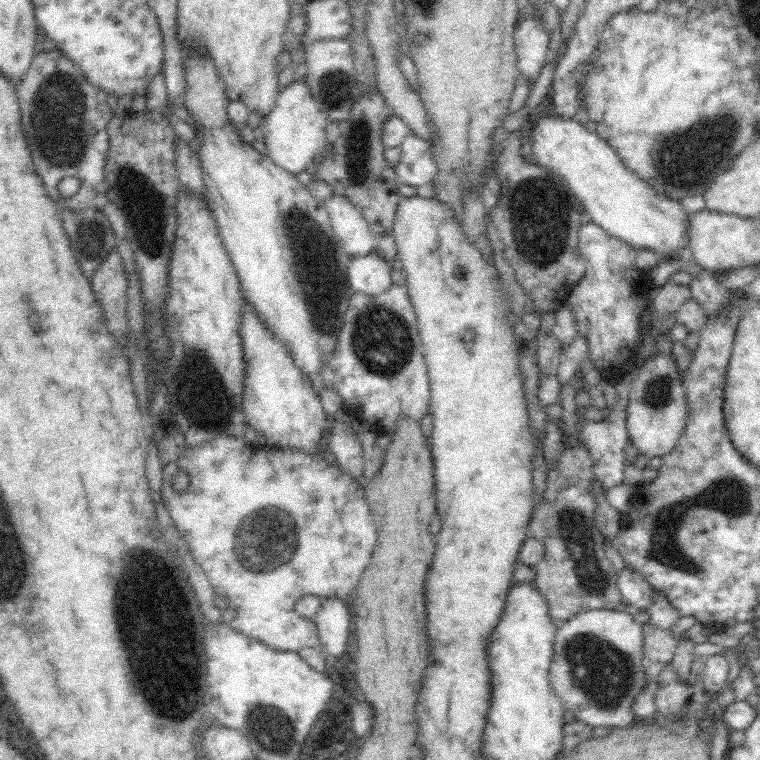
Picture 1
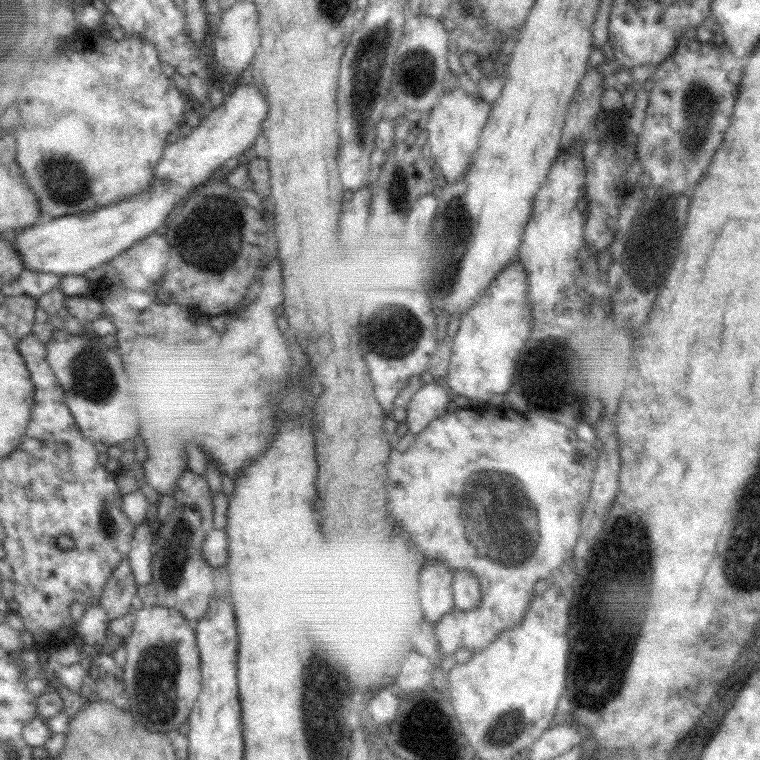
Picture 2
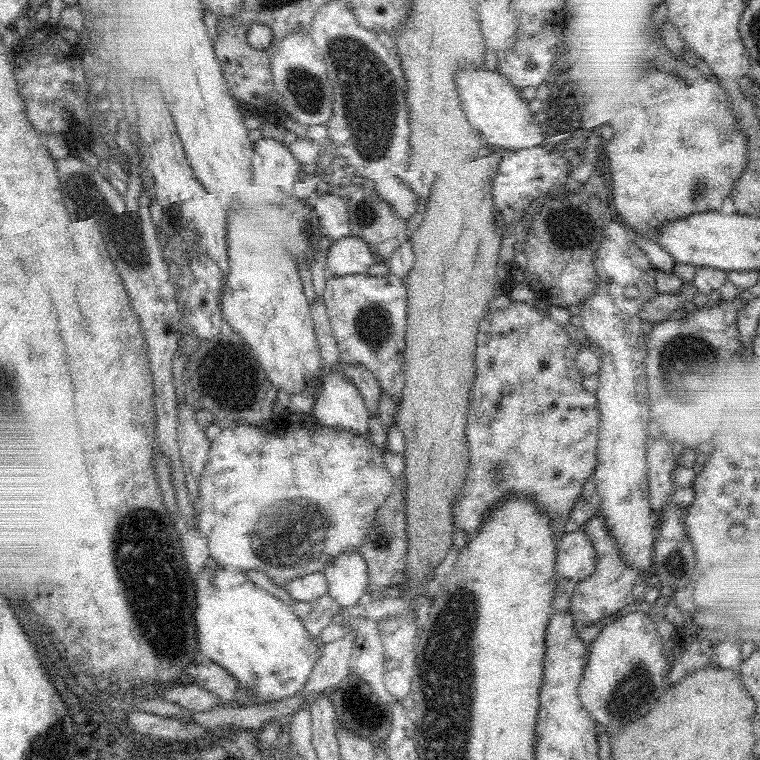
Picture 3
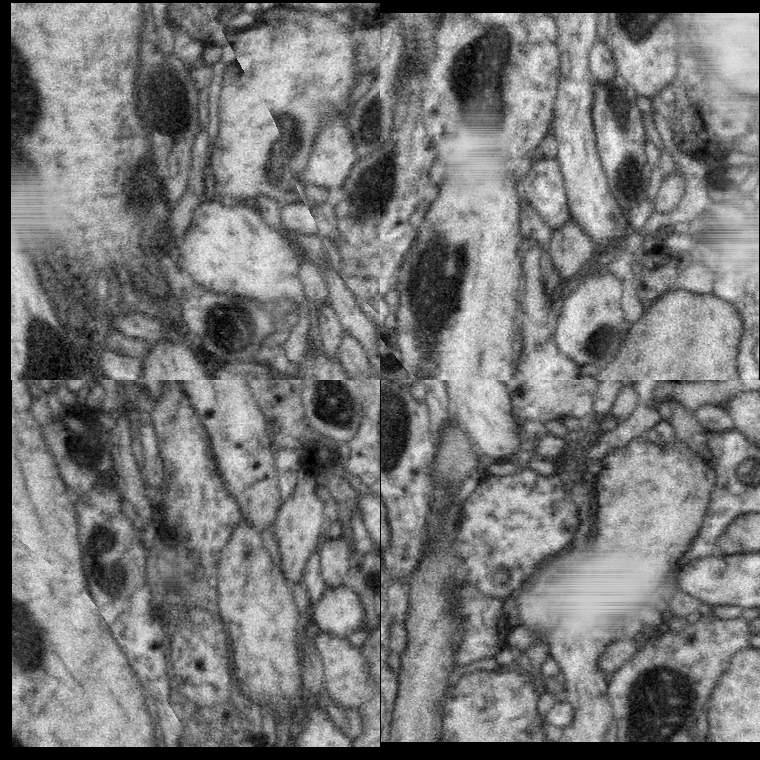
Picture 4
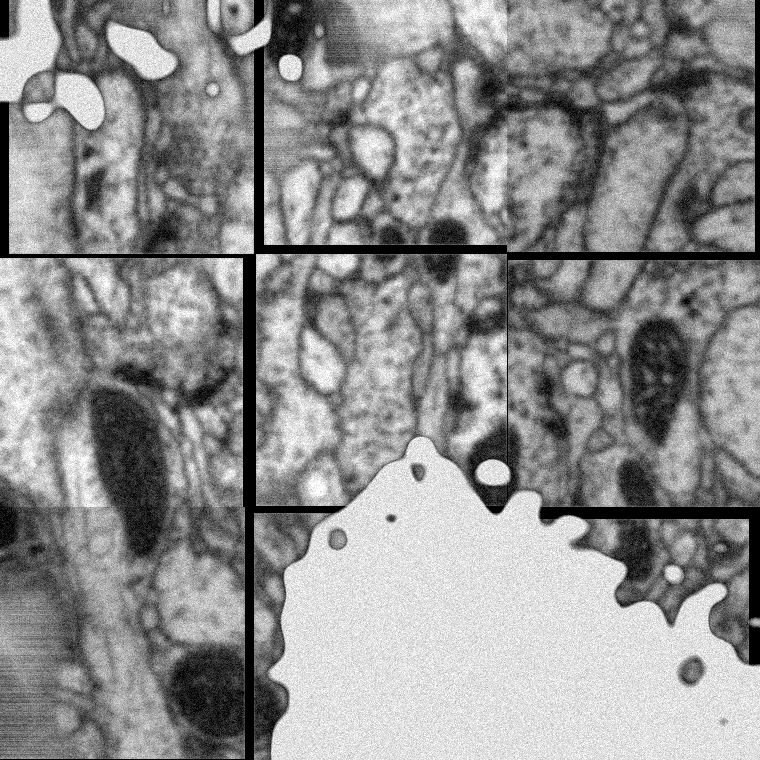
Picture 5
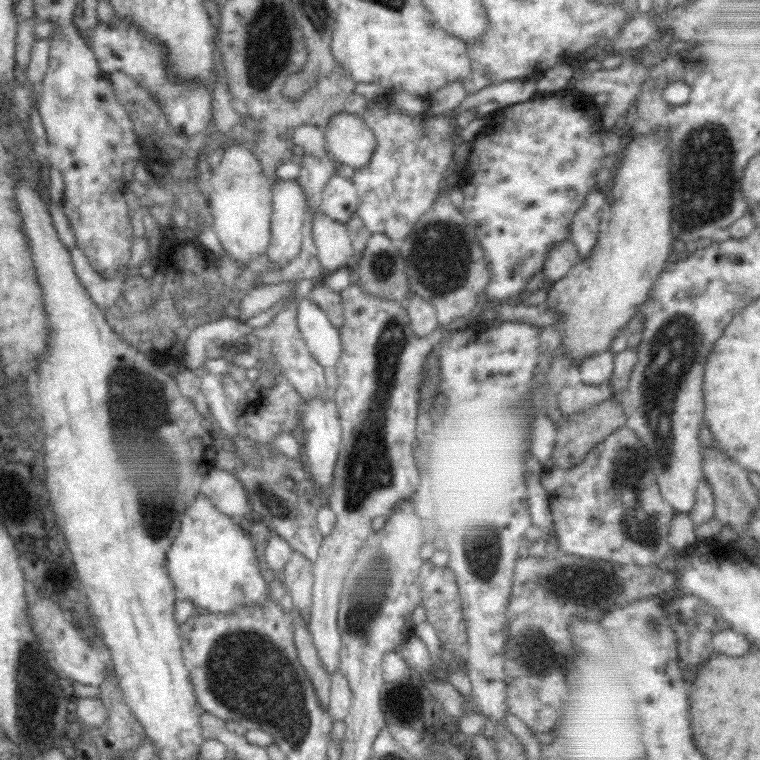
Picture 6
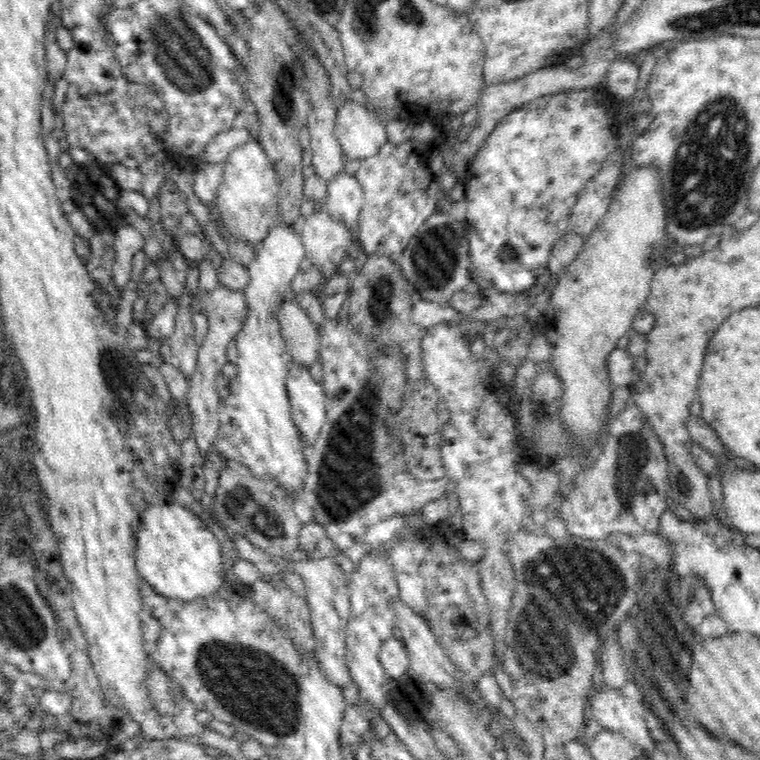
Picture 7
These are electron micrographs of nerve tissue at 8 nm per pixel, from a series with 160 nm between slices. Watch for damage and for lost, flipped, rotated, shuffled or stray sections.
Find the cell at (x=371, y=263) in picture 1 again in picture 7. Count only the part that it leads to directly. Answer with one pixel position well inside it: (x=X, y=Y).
(x=325, y=242)

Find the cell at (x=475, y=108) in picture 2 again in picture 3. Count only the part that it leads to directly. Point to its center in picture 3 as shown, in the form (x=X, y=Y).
(x=274, y=172)

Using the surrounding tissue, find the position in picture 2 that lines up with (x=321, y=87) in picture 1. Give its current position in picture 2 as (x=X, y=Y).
(x=426, y=75)

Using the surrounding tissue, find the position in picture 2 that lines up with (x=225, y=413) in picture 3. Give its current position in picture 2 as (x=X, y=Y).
(x=556, y=401)

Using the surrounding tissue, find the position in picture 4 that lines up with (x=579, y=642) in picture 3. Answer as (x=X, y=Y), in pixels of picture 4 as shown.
(x=550, y=277)

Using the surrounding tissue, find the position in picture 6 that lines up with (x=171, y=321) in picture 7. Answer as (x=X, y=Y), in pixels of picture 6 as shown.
(x=189, y=327)

